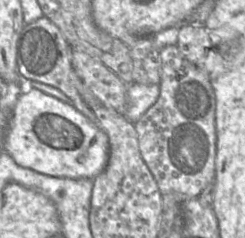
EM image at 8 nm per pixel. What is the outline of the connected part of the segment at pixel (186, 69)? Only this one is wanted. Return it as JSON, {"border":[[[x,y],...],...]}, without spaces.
{"border":[[[177,44],[161,49],[161,80],[158,100],[134,124],[141,156],[152,173],[162,195],[177,193],[179,196],[198,198],[215,178],[217,136],[215,125],[216,99],[211,77],[179,51]]]}

